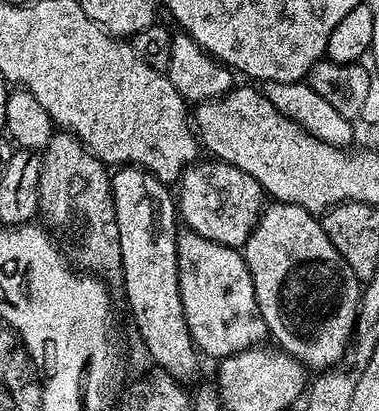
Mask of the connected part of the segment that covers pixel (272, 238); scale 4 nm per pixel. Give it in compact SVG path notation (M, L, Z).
M274 201L271 204L263 210L262 218L244 248L246 264L256 289L256 301L269 338L274 338L281 350L311 372L322 373L337 368L345 360L358 323L358 302L362 300L360 281L352 269L348 269L332 241L328 241L328 233L324 233L321 222L311 212L295 203Z

